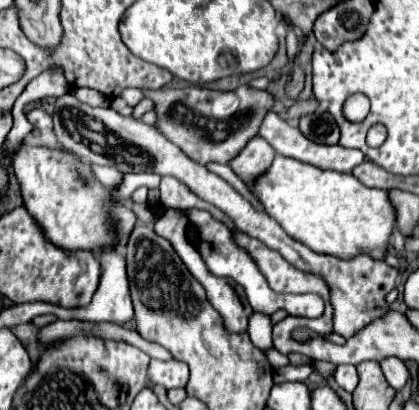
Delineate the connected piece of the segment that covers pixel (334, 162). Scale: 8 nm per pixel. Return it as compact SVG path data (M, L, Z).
M276 112L266 114L258 136L262 136L276 150L276 154L288 156L288 158L294 158L294 160L300 160L300 162L306 162L306 164L312 164L312 166L318 166L322 170L336 170L336 172L350 174L364 160L364 154L360 150L350 150L350 148L342 148L342 146L324 146L324 144L316 144L312 140L306 140L294 124L286 122Z

